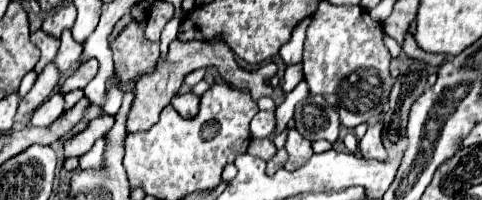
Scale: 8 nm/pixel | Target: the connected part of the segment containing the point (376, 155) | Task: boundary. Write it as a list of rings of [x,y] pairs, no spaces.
[[[380,122],[376,126],[368,128],[366,136],[360,140],[360,150],[362,150],[364,158],[374,158],[374,160],[382,160],[382,162],[388,158],[380,136],[382,136],[382,124]]]

